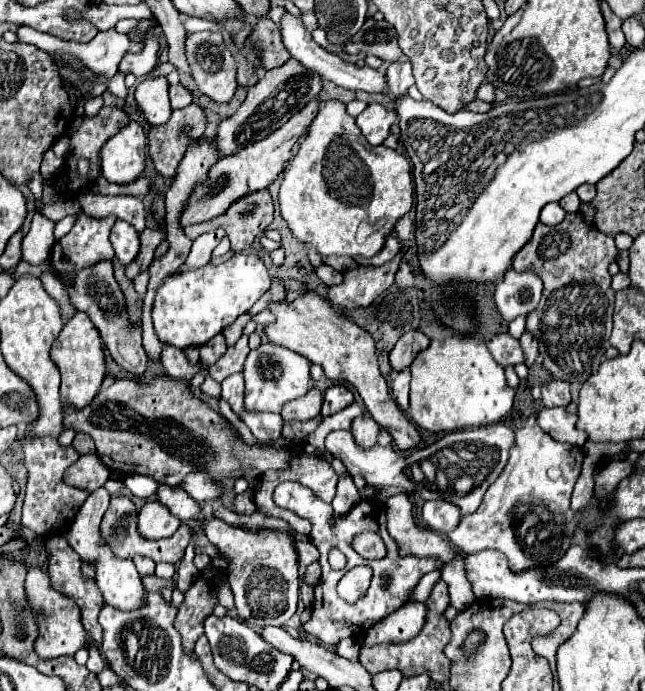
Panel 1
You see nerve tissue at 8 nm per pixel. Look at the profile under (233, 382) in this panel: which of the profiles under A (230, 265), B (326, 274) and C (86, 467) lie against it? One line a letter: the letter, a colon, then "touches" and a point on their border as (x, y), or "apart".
A: apart
B: apart
C: apart

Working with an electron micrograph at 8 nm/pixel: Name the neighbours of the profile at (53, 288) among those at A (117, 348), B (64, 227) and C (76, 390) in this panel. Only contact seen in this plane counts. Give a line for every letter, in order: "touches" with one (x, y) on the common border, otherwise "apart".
A: touches (69, 296)
B: apart
C: touches (71, 316)

